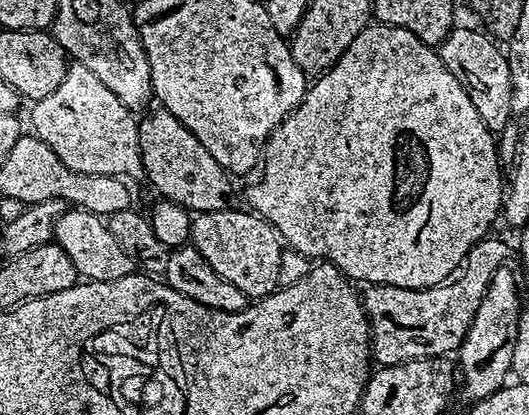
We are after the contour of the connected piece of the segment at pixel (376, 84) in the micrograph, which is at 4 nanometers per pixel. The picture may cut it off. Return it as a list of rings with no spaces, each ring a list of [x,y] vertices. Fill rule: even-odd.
[[[378,22],[368,23],[367,27],[361,30],[361,34],[357,34],[357,38],[353,38],[353,42],[349,42],[349,50],[345,50],[345,54],[341,54],[339,61],[328,68],[326,72],[318,77],[319,80],[308,87],[307,93],[303,95],[303,101],[298,104],[293,111],[286,116],[283,123],[279,124],[273,130],[273,134],[267,137],[267,144],[263,148],[263,159],[261,161],[261,173],[263,177],[252,186],[247,192],[247,200],[252,209],[258,215],[268,220],[275,227],[275,231],[279,233],[282,243],[288,248],[297,250],[301,254],[305,254],[308,258],[316,258],[315,256],[324,256],[327,260],[332,260],[339,267],[338,271],[342,275],[355,280],[368,280],[368,285],[388,284],[389,286],[397,286],[398,288],[432,288],[435,284],[444,283],[458,273],[463,259],[469,254],[469,250],[478,240],[484,239],[488,235],[487,232],[491,228],[491,223],[495,219],[499,220],[505,201],[505,186],[503,188],[503,172],[499,169],[501,157],[497,147],[496,137],[485,126],[485,122],[481,122],[481,117],[477,114],[477,109],[473,107],[473,102],[469,102],[469,94],[465,94],[465,90],[461,86],[461,82],[457,82],[457,78],[453,78],[453,74],[449,74],[449,70],[445,66],[445,62],[441,62],[438,51],[432,45],[421,42],[421,38],[417,38],[417,34],[413,34],[404,28],[398,28],[392,24],[381,24]]]

